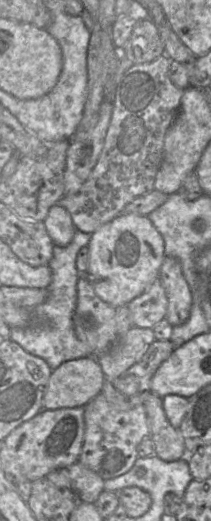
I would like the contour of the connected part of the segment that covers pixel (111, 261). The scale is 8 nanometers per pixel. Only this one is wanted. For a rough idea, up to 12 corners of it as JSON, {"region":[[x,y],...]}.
{"region":[[147,216],[91,234],[85,276],[118,308],[156,280],[164,240]]}

